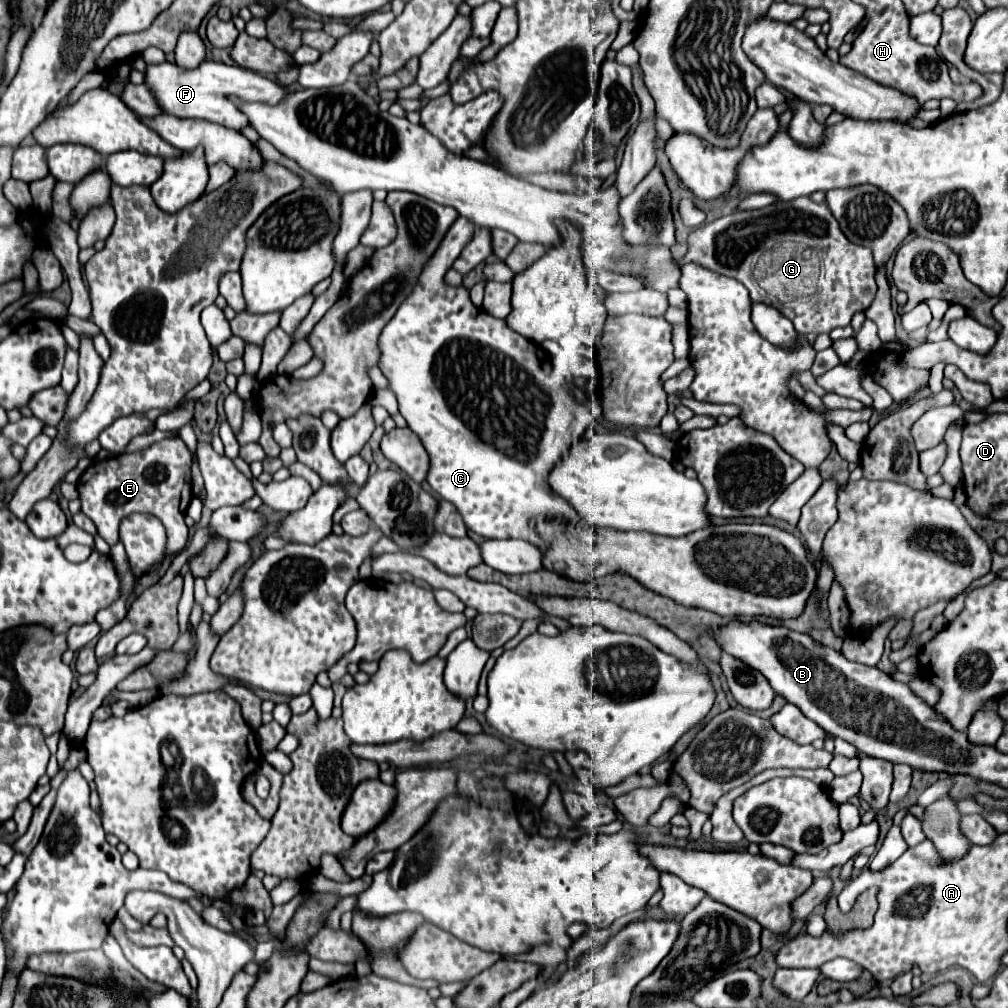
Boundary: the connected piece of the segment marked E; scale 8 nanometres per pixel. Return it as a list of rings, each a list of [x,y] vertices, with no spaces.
[[[178,438],[160,440],[144,450],[92,460],[88,470],[78,480],[82,512],[96,524],[98,534],[114,546],[120,522],[132,512],[148,512],[158,516],[168,534],[168,556],[180,552],[188,542],[188,526],[184,524],[186,508],[192,500],[192,454]]]

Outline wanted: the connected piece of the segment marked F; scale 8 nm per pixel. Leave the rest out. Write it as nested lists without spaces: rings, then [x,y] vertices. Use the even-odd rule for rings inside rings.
[[[168,60],[160,64],[148,64],[144,74],[144,84],[148,84],[150,92],[154,92],[156,102],[164,108],[166,114],[174,114],[178,118],[204,118],[208,122],[216,122],[232,130],[240,130],[242,126],[248,124],[248,120],[228,100],[230,94],[236,94],[242,100],[260,100],[268,104],[278,104],[286,96],[286,90],[278,86],[278,82],[264,78],[258,72],[238,66],[228,66],[214,60],[204,60],[198,68],[192,70],[180,68],[176,62]]]

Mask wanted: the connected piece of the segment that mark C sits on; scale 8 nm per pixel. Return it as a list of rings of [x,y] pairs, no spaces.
[[[462,216],[450,226],[444,240],[440,242],[440,248],[436,250],[436,256],[432,256],[432,260],[424,266],[424,272],[420,274],[420,284],[416,284],[416,288],[412,290],[412,296],[408,296],[404,300],[404,304],[400,304],[398,312],[384,326],[384,330],[380,334],[380,364],[378,364],[378,368],[386,376],[390,390],[398,398],[398,412],[406,418],[408,428],[418,434],[426,452],[430,454],[430,472],[428,472],[426,480],[432,486],[432,490],[438,492],[444,500],[452,502],[458,508],[458,512],[462,514],[464,524],[468,528],[472,528],[476,534],[482,534],[484,538],[522,538],[522,540],[532,542],[538,548],[546,550],[544,540],[534,530],[534,520],[538,520],[538,518],[554,518],[554,520],[570,520],[570,522],[580,520],[580,516],[572,510],[572,506],[562,496],[558,496],[556,492],[550,490],[550,486],[546,484],[546,474],[558,464],[558,460],[570,448],[572,440],[578,438],[580,434],[584,434],[584,430],[592,422],[592,414],[588,412],[588,408],[584,404],[578,404],[574,400],[574,396],[566,384],[560,384],[550,376],[550,368],[542,366],[544,364],[544,352],[542,352],[542,362],[540,362],[540,352],[538,352],[538,346],[534,342],[524,340],[524,336],[510,330],[504,320],[498,320],[498,318],[490,316],[488,312],[484,312],[482,308],[476,308],[464,286],[448,286],[444,282],[446,270],[454,264],[460,250],[474,236],[474,230],[476,230],[476,226]]]

